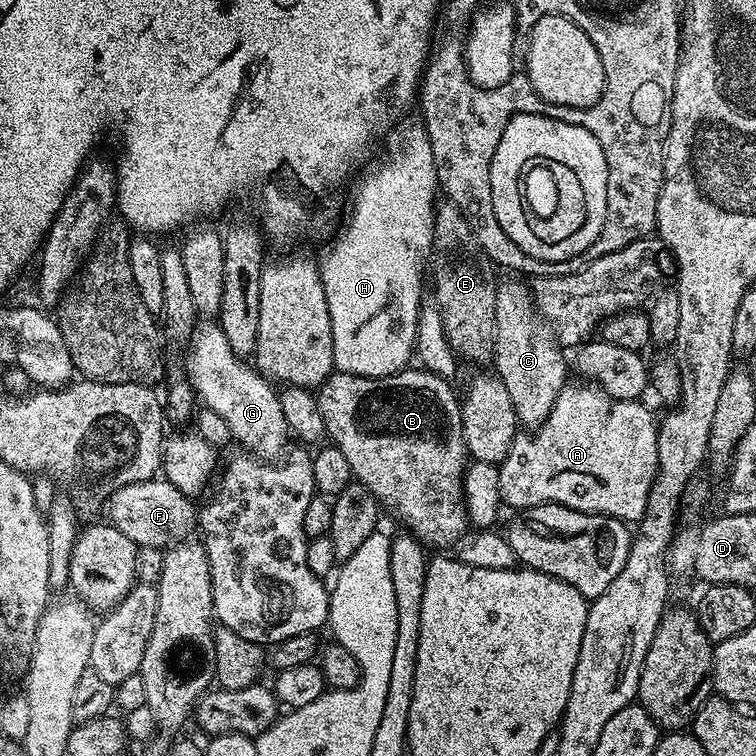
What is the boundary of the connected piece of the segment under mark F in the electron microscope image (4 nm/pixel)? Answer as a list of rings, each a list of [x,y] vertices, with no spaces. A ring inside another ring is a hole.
[[[153,478],[122,486],[107,497],[107,523],[114,525],[130,542],[140,548],[167,549],[176,543],[193,535],[198,524],[198,508],[189,497],[184,496],[177,486],[165,478]]]

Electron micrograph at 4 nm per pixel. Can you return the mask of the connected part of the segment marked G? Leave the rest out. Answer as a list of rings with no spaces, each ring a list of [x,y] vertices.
[[[201,323],[190,337],[191,344],[192,353],[185,358],[184,368],[197,401],[229,424],[232,439],[237,445],[240,443],[241,449],[257,458],[279,457],[289,447],[290,433],[280,409],[277,389],[255,367],[247,368],[244,365],[247,363],[230,350],[230,342],[226,342],[219,323]]]

